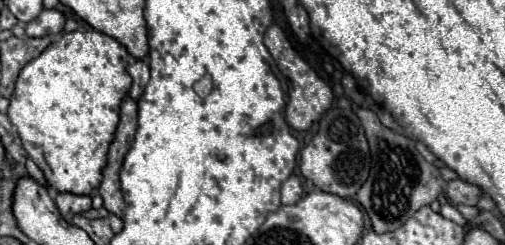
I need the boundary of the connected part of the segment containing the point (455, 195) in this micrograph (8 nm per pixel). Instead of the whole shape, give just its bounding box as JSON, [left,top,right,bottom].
[446,179,482,205]

